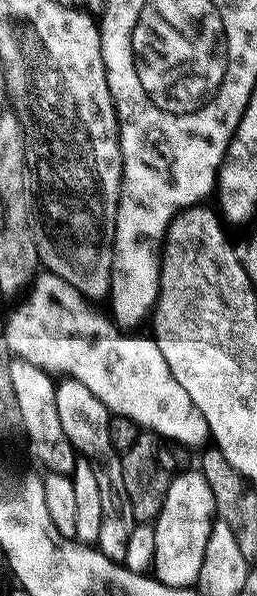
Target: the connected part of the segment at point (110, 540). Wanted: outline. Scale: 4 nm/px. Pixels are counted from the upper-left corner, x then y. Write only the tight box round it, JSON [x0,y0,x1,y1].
[55,376,135,559]

